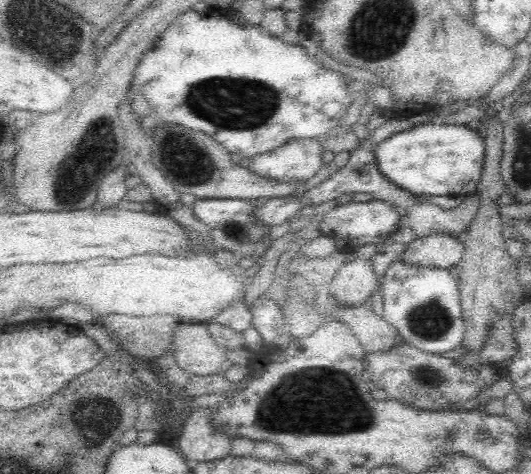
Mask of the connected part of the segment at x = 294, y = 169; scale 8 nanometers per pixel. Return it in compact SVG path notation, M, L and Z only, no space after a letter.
M293 138L269 153L250 159L247 169L263 178L303 183L322 167L322 153L321 140Z

